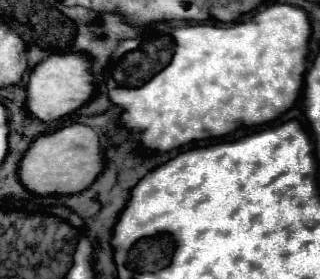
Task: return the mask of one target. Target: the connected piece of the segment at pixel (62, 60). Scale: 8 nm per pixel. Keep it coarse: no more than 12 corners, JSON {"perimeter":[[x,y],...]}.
{"perimeter":[[50,55],[30,73],[24,105],[52,123],[92,95],[88,57]]}

